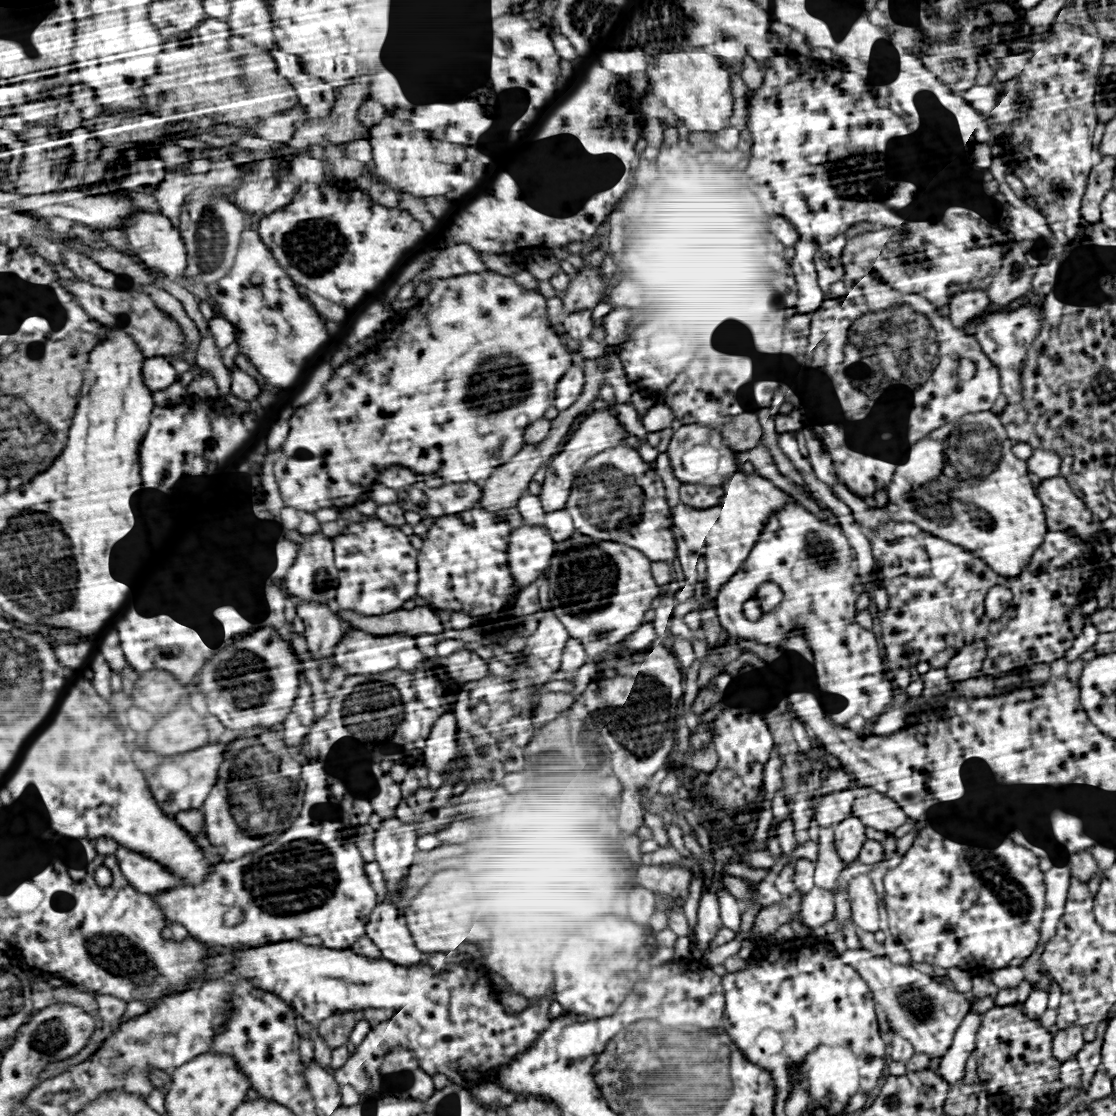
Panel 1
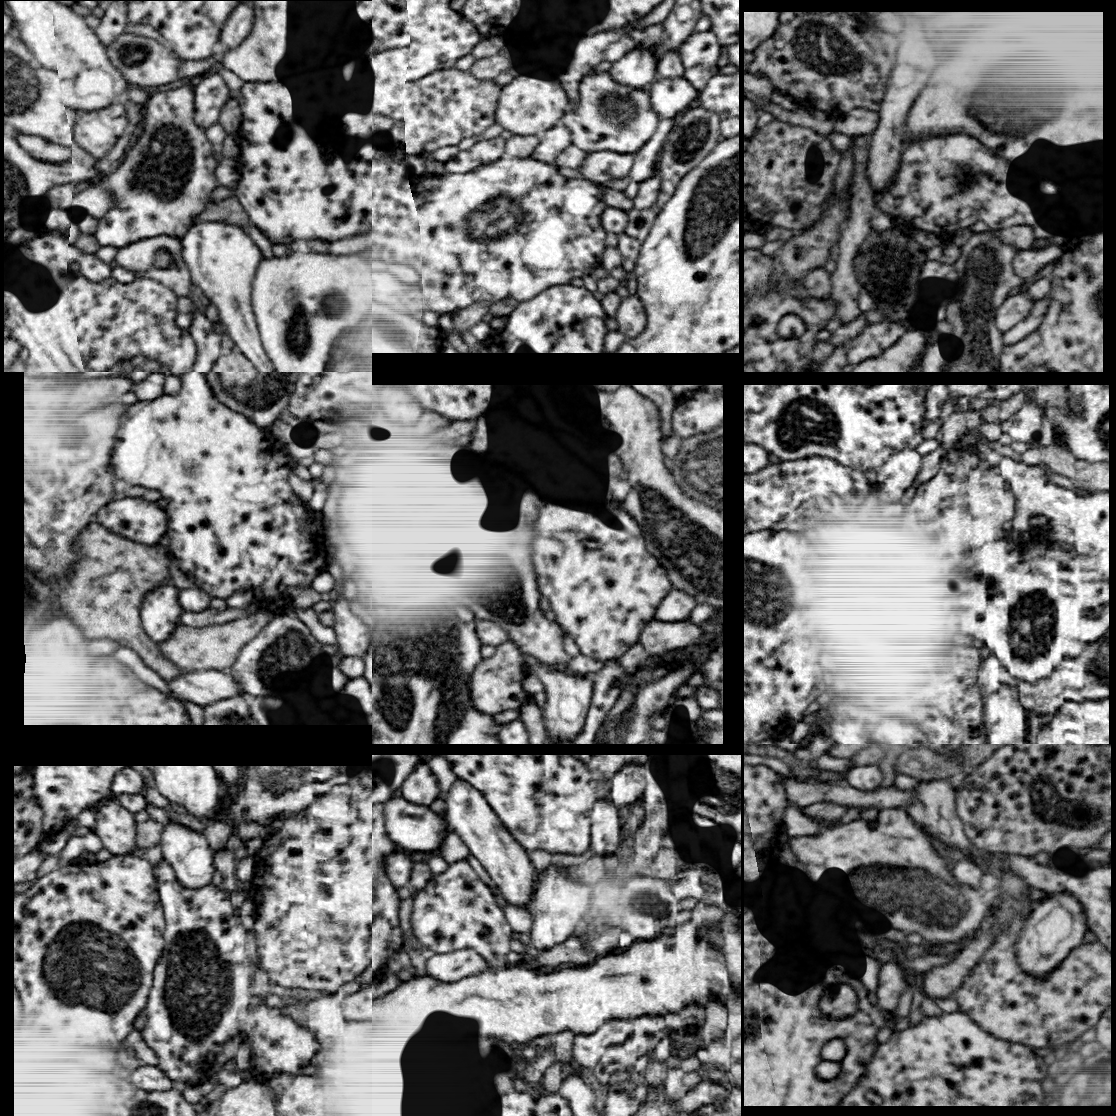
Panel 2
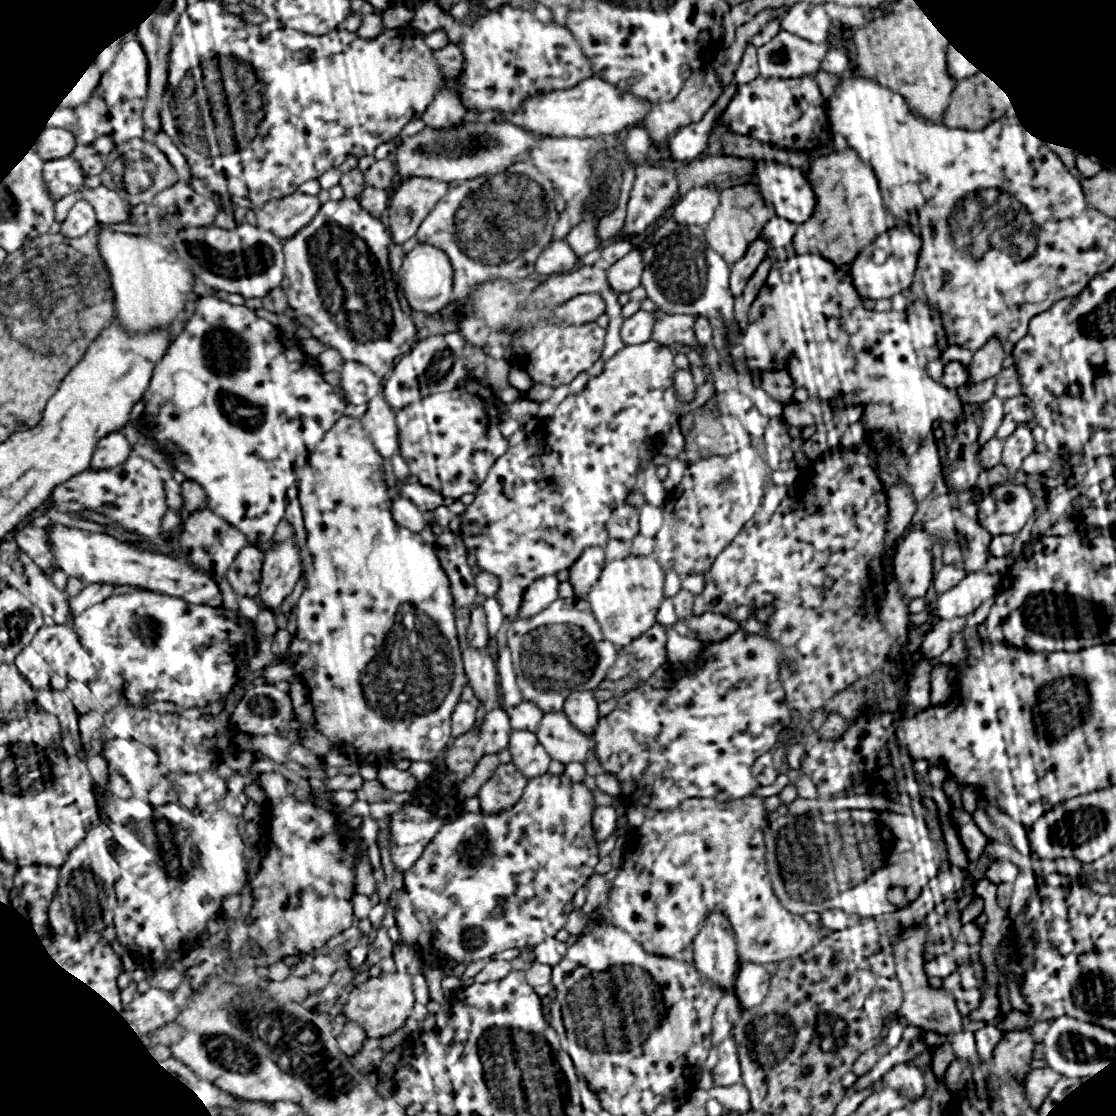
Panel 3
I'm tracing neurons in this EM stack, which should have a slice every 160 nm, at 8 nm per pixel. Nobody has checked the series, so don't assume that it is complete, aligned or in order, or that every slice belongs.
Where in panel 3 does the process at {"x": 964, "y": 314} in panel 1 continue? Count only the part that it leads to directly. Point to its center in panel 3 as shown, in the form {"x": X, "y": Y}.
{"x": 716, "y": 960}

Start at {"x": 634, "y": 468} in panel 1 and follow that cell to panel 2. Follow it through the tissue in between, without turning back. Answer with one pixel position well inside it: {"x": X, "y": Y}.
{"x": 612, "y": 117}

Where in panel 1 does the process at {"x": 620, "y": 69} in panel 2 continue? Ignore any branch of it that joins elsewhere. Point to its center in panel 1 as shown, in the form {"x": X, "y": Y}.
{"x": 698, "y": 455}

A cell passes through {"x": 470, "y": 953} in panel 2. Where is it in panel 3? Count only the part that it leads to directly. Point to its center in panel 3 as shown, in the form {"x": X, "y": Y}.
{"x": 112, "y": 452}

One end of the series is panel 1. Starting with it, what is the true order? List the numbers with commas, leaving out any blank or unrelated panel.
1, 3, 2

